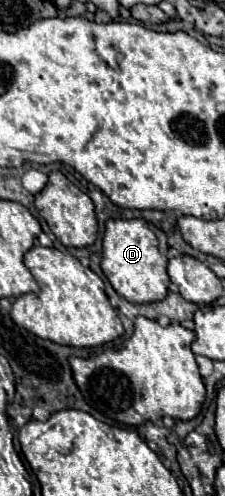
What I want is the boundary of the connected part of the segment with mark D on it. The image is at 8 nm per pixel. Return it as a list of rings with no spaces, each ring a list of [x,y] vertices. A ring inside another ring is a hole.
[[[108,220],[102,244],[102,272],[120,296],[132,304],[148,304],[166,298],[170,284],[166,274],[168,248],[158,248],[158,238],[148,228],[146,220]]]

